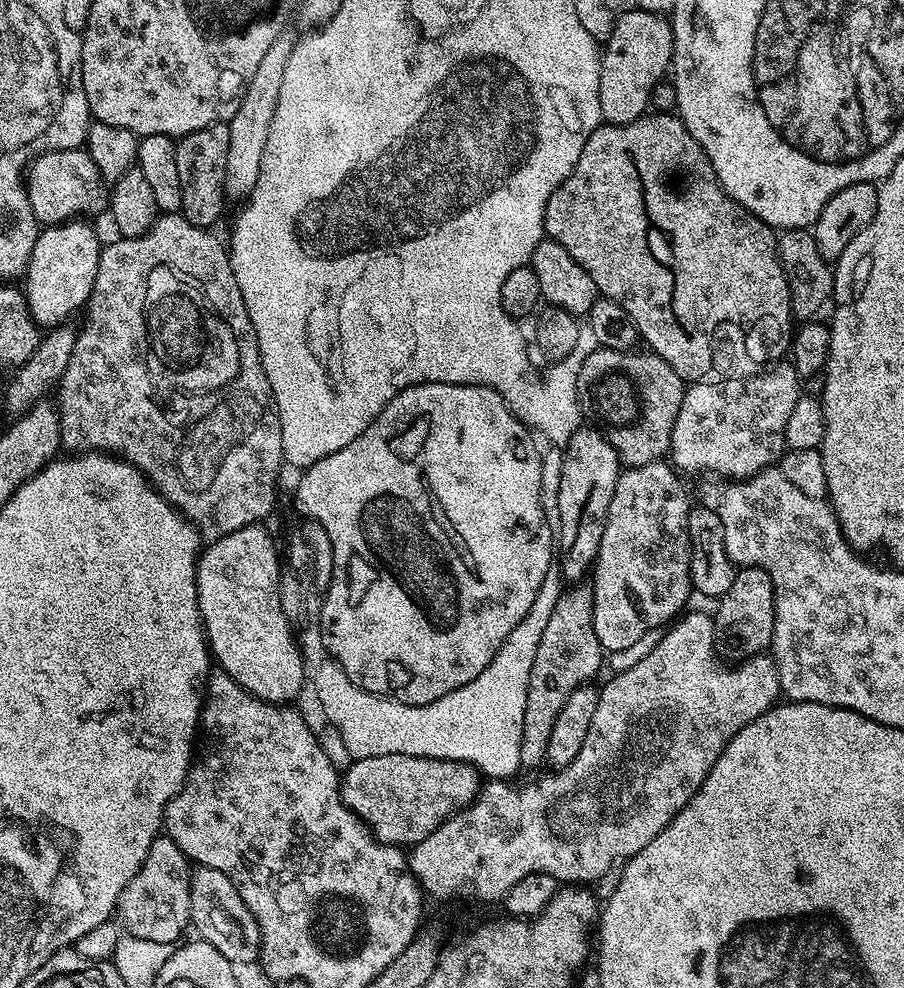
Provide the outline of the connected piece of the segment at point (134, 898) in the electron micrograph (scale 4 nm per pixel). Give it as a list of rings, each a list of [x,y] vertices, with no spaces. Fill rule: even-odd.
[[[166,835],[154,838],[146,854],[146,862],[130,878],[116,903],[115,915],[125,933],[134,938],[146,938],[146,942],[166,942],[175,945],[190,924],[190,861],[179,846]]]

